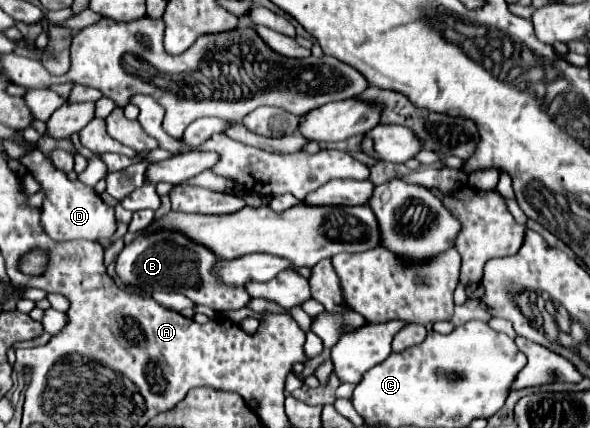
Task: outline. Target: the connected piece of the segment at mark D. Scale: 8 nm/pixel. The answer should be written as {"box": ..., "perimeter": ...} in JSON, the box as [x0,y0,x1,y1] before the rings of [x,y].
{"box":[20,150,116,240],"perimeter":[[[32,150],[20,158],[20,164],[30,170],[30,174],[40,184],[40,190],[44,190],[40,222],[44,232],[52,240],[100,240],[110,238],[116,232],[114,208],[104,204],[104,200],[94,192],[94,188],[82,186],[80,180],[68,180],[68,176],[58,170],[46,154],[42,154],[40,150]]]}

